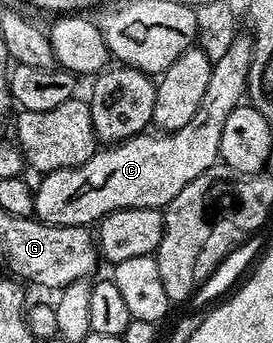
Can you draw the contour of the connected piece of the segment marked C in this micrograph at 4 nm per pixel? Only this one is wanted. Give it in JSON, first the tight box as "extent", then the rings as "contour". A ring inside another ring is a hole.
{"extent":[33,37,252,226],"contour":[[[237,37],[224,57],[212,63],[208,77],[208,89],[204,89],[204,101],[200,101],[200,109],[196,109],[196,117],[184,125],[184,129],[176,129],[165,133],[143,133],[125,139],[123,143],[103,146],[94,152],[84,165],[72,169],[56,169],[45,172],[42,179],[34,187],[33,218],[50,226],[80,226],[97,224],[106,215],[120,209],[156,208],[161,210],[171,199],[188,185],[188,181],[196,181],[204,169],[214,166],[220,159],[220,133],[224,133],[224,121],[228,121],[228,113],[243,102],[247,94],[246,78],[250,72],[252,61],[252,43],[249,38]]]}

